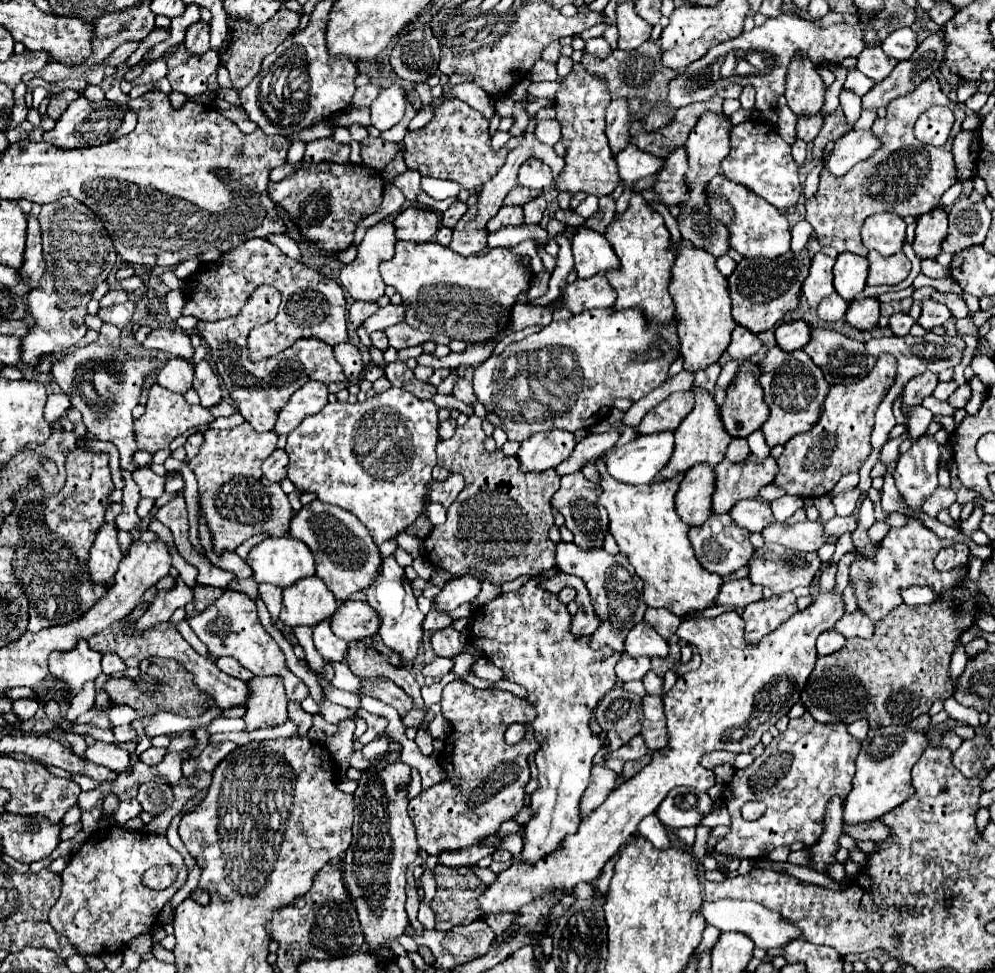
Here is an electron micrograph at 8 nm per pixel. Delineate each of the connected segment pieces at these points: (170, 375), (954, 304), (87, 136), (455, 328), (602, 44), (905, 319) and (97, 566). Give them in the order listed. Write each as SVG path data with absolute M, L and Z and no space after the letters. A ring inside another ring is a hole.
M168 359L166 365L158 371L156 381L174 391L174 393L186 393L192 387L192 377L194 377L194 367L182 359Z
M934 291L934 293L932 293L932 299L944 303L944 305L952 311L952 315L958 317L958 319L968 315L968 307L966 307L966 303L964 303L958 295L954 295L954 293L938 293L938 291Z
M78 97L68 105L68 109L58 119L56 127L52 131L44 133L44 141L62 147L62 149L76 149L76 147L90 147L90 145L102 145L108 141L114 141L118 137L124 137L126 133L134 131L137 123L137 114L125 105L116 105L110 101L92 103L86 97ZM122 109L122 111L118 111Z
M398 241L396 255L390 261L382 263L380 273L384 283L392 285L402 295L402 303L410 303L410 309L406 311L408 325L416 329L426 329L434 337L458 339L468 345L486 345L508 327L512 307L516 305L518 295L530 289L532 277L532 271L522 263L520 255L514 255L510 249L484 249L482 253L462 257L438 243L414 241Z
M594 37L594 39L586 41L586 51L600 57L600 59L604 59L610 53L610 45L604 37Z
M894 313L890 317L890 329L894 335L908 335L910 327L914 325L914 319L908 315L908 313Z
M104 523L96 533L88 561L94 583L108 583L118 571L122 557L124 553L118 545L118 527L114 523Z

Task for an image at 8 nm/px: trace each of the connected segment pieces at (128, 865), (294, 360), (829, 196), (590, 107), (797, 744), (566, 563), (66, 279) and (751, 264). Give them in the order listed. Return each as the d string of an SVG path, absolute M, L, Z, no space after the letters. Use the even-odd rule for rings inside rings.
M116 825L98 829L88 837L82 849L76 855L72 855L68 867L62 871L62 895L50 909L50 925L60 935L66 935L74 943L74 947L78 947L84 955L118 953L126 947L130 939L142 933L150 933L158 913L172 899L172 895L185 884L188 874L182 856L174 847L170 847L166 837L150 833L128 833L126 829ZM156 865L174 865L178 869L178 877L172 887L164 891L150 891L142 885L144 871Z
M258 287L258 291L254 291L246 307L242 307L242 311L236 317L212 321L212 323L206 323L206 321L198 323L198 331L212 351L212 361L216 363L218 375L228 387L238 413L244 417L244 421L252 425L254 431L274 429L278 413L284 409L292 393L298 391L306 381L310 381L308 375L316 375L316 381L324 385L346 381L346 375L340 363L334 359L332 347L318 339L298 339L292 347L288 347L286 351L270 359L252 361L248 357L246 339L250 329L273 320L278 314L280 304L281 295L278 295L278 291L274 291L274 287Z
M930 75L906 97L894 99L888 107L888 115L884 119L876 119L872 125L874 135L878 135L882 141L880 149L872 157L856 163L842 179L836 179L828 169L822 169L818 195L806 201L806 221L814 227L818 243L834 247L838 253L850 251L866 257L868 249L864 247L861 237L862 223L866 221L866 217L880 211L890 211L900 217L920 217L924 213L930 213L940 197L956 183L952 139L958 135L964 117L966 115L960 105L950 103L948 97L942 93L934 75ZM936 105L950 107L956 117L950 139L942 147L930 147L914 139L916 119L920 117L920 113Z
M574 63L572 71L562 81L554 101L556 119L562 125L562 143L566 147L566 157L564 157L566 167L562 171L562 179L558 179L556 183L556 189L570 191L570 193L584 191L588 195L604 197L618 187L620 183L618 167L604 135L604 127L606 127L604 115L610 101L612 99L606 81L588 73L582 63Z
M808 711L798 717L790 719L788 731L780 733L772 739L772 743L764 749L764 753L754 759L754 763L742 771L736 771L734 779L724 787L724 803L732 815L732 833L726 835L722 843L718 843L720 853L732 855L736 859L764 859L772 849L780 845L792 845L794 841L802 841L806 845L814 845L822 831L824 831L824 815L826 815L826 803L832 795L838 795L846 799L846 795L852 789L852 777L854 777L854 761L860 753L860 741L854 739L848 733L846 723L820 723L816 721ZM746 801L762 801L768 805L764 817L758 821L744 821L740 815L740 809Z
M560 541L556 549L556 565L560 571L570 573L580 577L592 597L592 607L594 613L600 621L598 629L590 635L590 647L602 649L610 647L612 651L624 651L624 641L628 631L644 619L646 613L646 603L642 595L642 581L636 577L634 569L628 565L626 555L608 555L604 549L594 549L594 551L578 551L574 543Z
M66 197L58 203L44 205L38 221L42 231L42 255L48 273L42 277L42 287L38 287L38 291L30 291L28 295L32 327L20 343L22 367L36 367L44 355L64 353L86 335L88 329L82 321L86 305L92 299L94 289L106 281L116 265L116 249L104 225L76 199Z
M788 251L778 259L742 259L728 277L732 297L732 319L752 333L772 329L800 301L800 287L808 275L810 257L806 251Z

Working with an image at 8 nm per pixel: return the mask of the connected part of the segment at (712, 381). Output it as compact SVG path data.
M718 363L714 367L706 367L706 371L698 371L694 375L694 387L706 389L706 391L710 391L710 395L714 395L718 375L720 375L720 365Z

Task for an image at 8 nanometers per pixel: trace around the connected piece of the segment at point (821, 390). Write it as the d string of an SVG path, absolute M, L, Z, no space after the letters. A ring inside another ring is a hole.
M772 347L764 359L758 361L760 367L760 385L764 389L764 401L770 407L770 417L762 425L762 433L768 447L784 445L798 433L806 433L818 421L822 403L830 385L826 383L822 371L814 367L812 359L804 351L786 353L778 347Z

